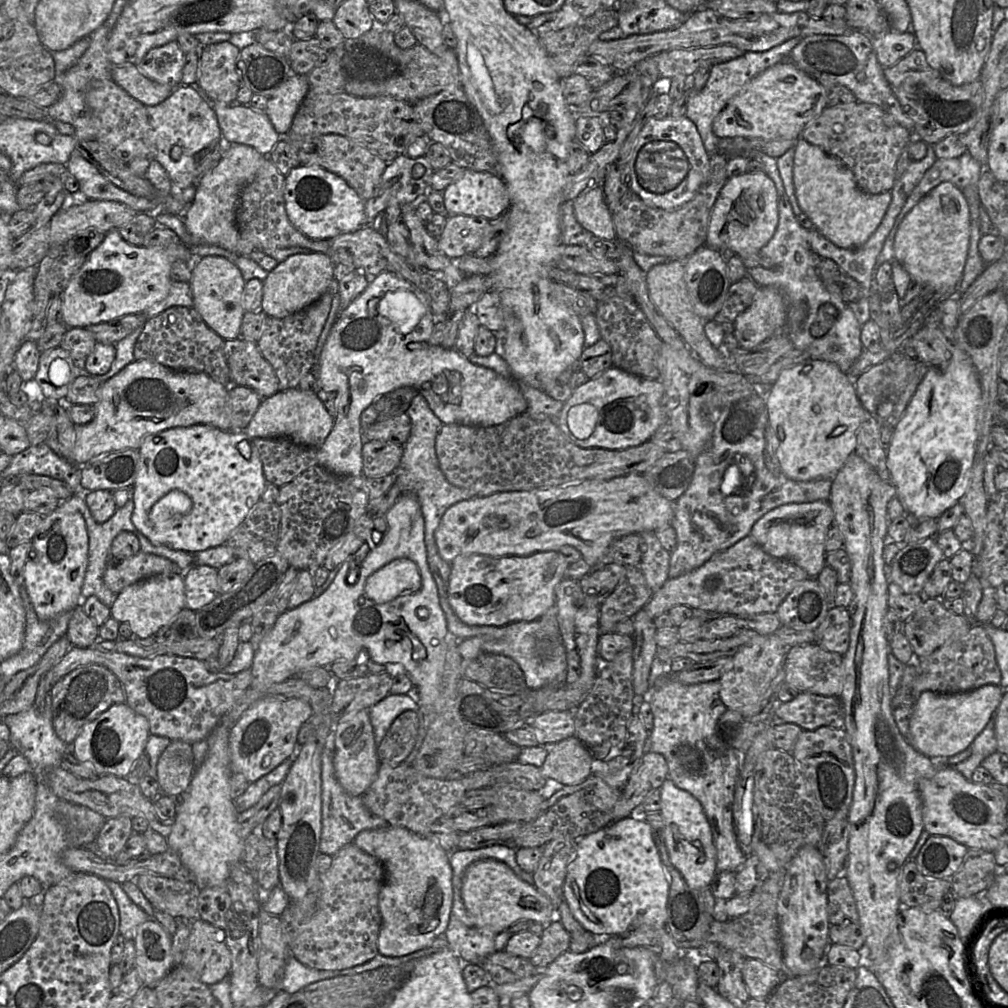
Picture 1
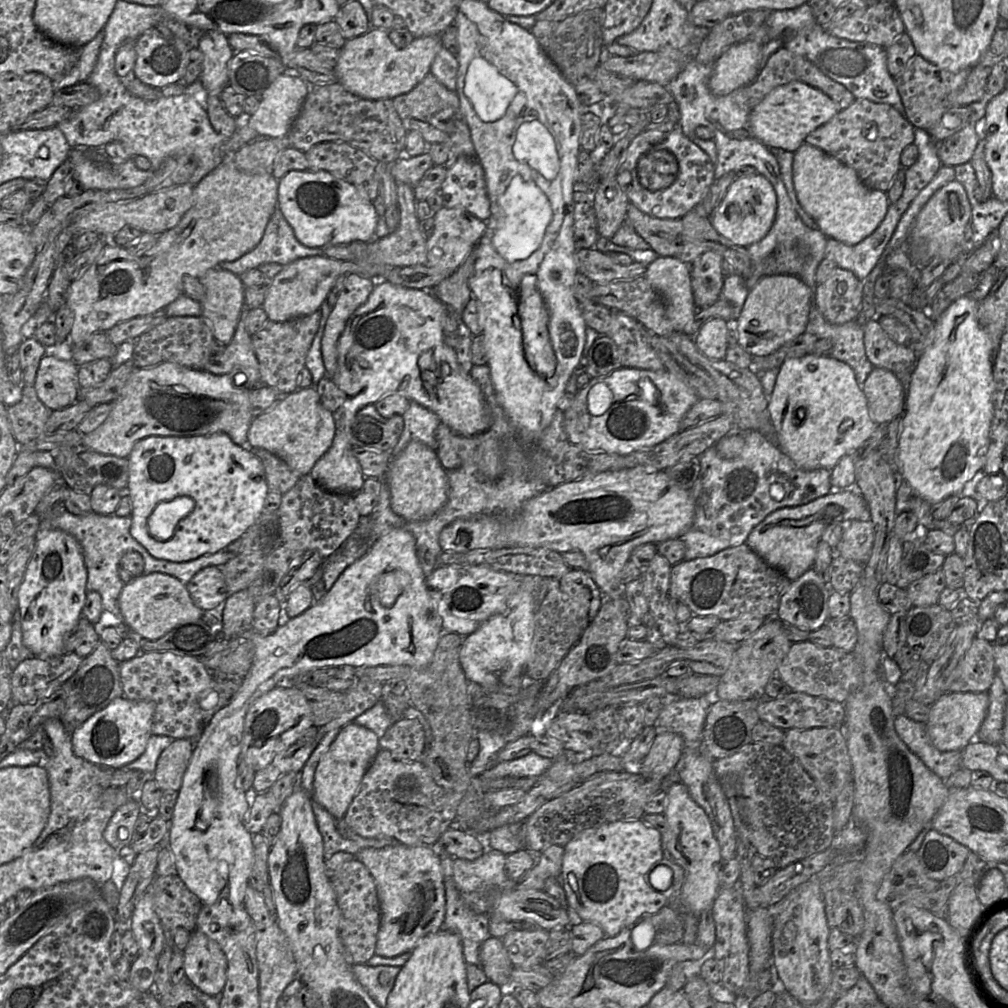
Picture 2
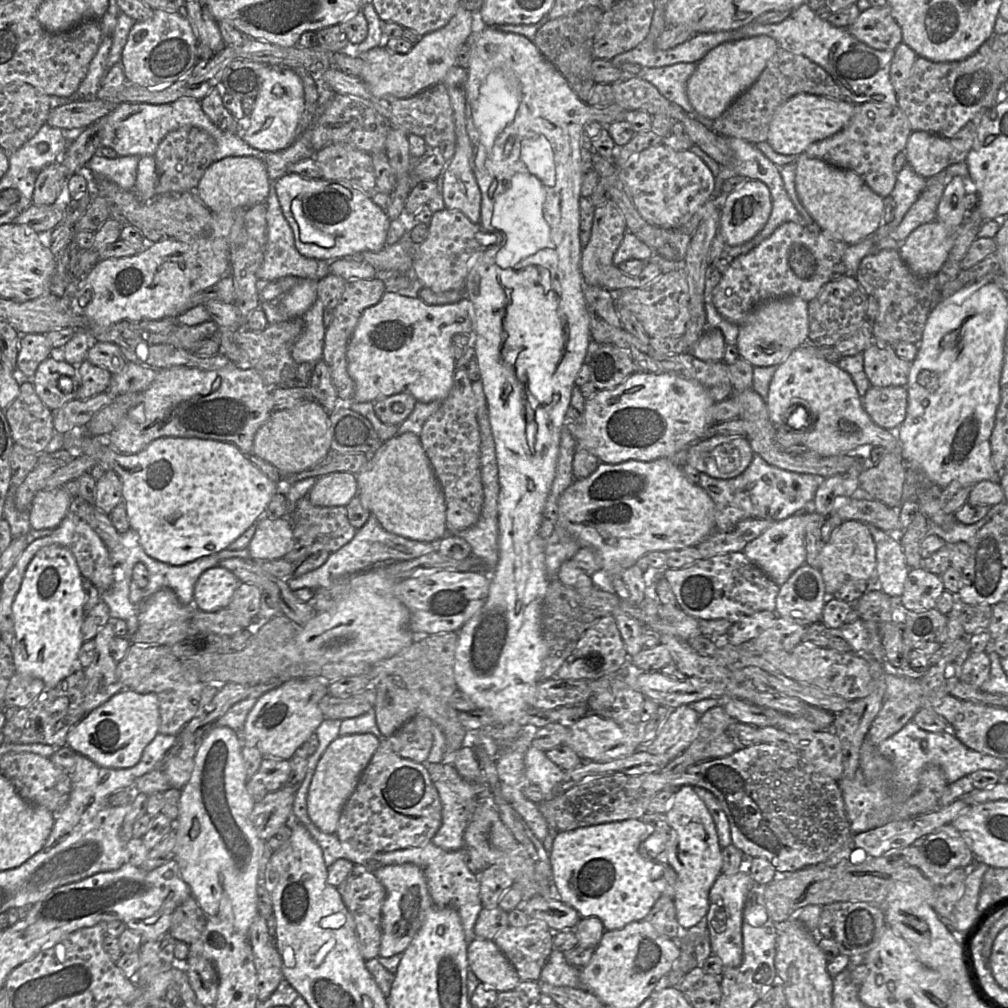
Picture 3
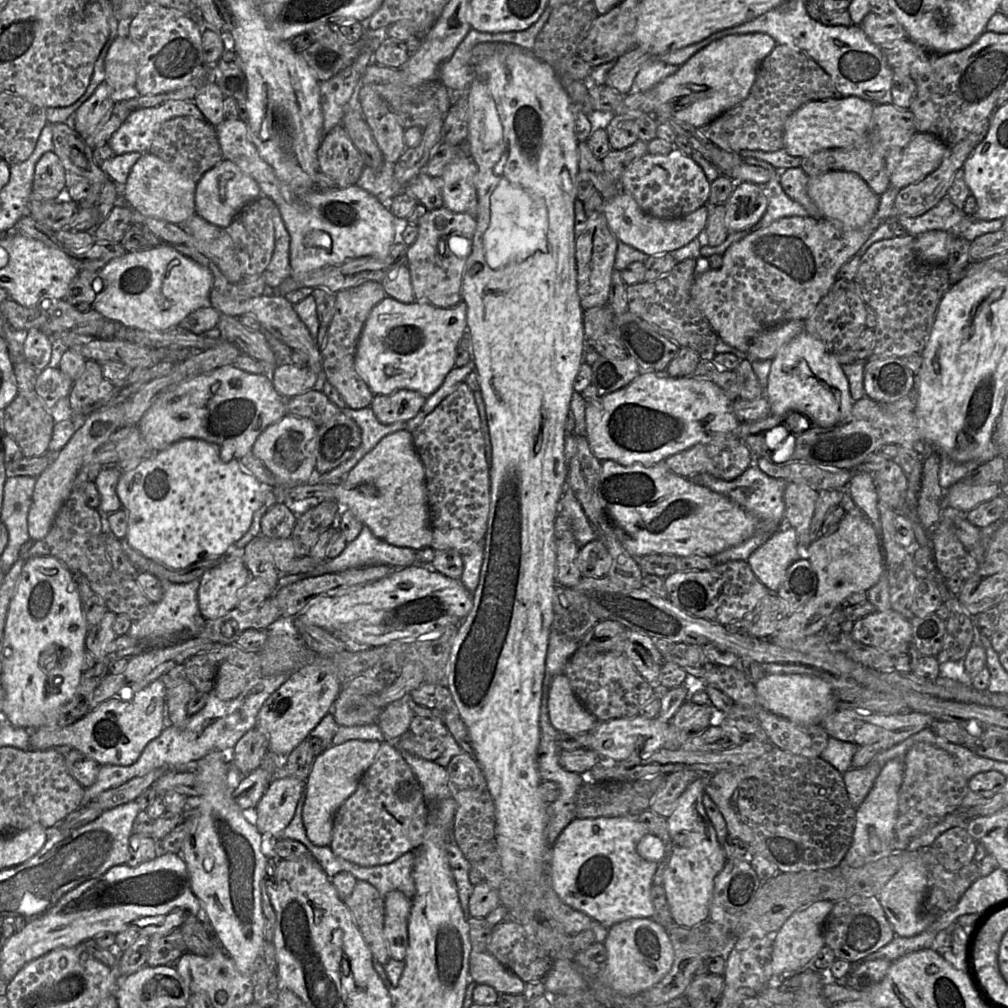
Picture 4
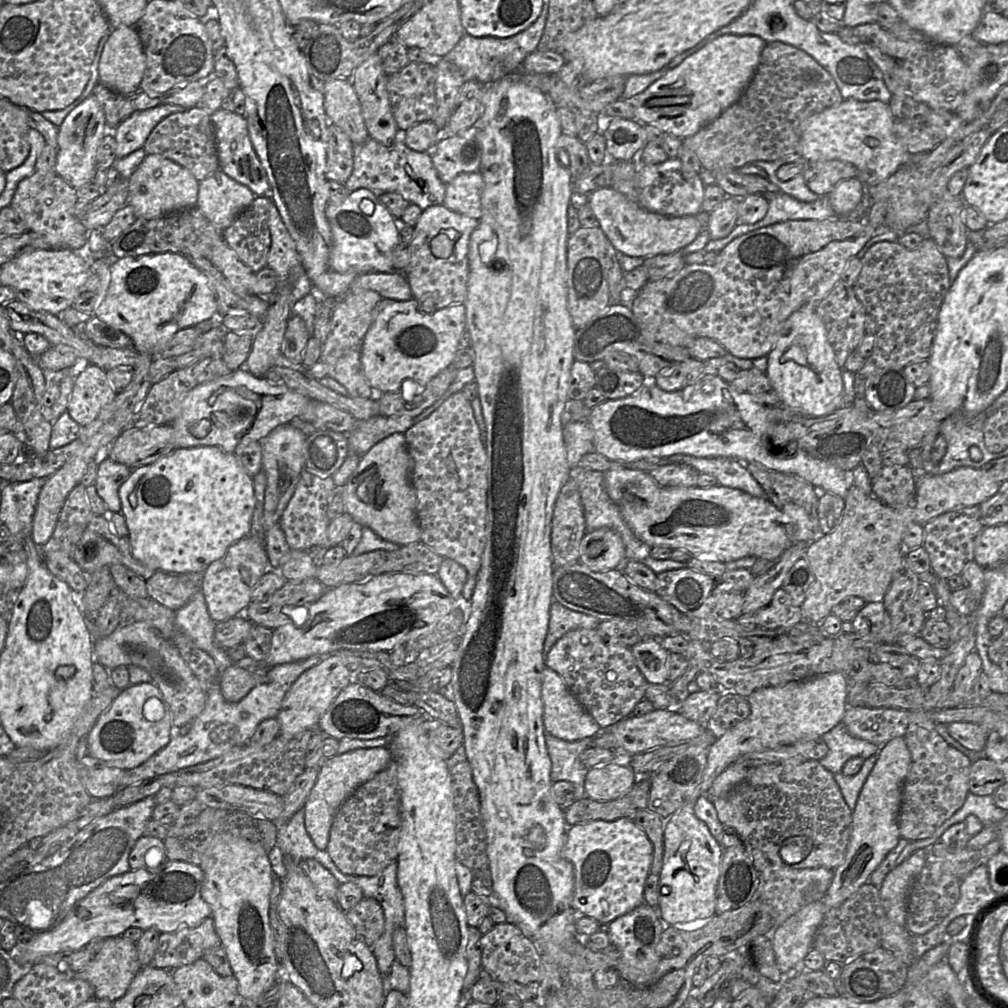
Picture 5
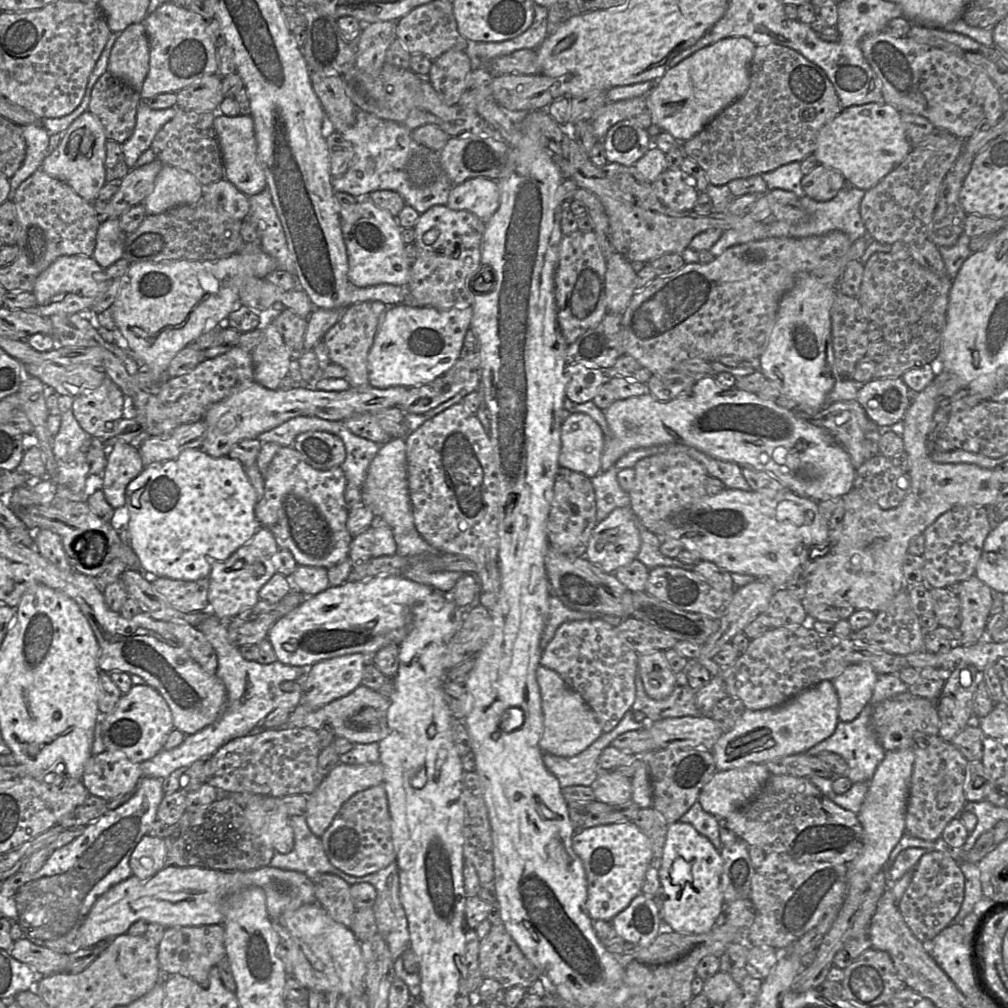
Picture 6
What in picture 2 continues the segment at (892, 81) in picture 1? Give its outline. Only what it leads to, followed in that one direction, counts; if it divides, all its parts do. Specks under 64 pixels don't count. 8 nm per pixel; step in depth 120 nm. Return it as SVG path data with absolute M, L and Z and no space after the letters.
M915 54L908 61L903 72L894 78L897 91L905 109L906 120L913 127L927 131L949 109L948 96L965 85L970 70L950 72Z

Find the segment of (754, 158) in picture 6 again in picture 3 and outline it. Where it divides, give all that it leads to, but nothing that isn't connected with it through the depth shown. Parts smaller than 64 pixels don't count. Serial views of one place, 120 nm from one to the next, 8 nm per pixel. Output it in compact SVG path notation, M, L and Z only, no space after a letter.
M779 47L756 82L713 121L711 130L724 137L740 138L753 144L765 142L776 109L800 93L826 96L841 101L848 100L832 76L822 67L804 56Z

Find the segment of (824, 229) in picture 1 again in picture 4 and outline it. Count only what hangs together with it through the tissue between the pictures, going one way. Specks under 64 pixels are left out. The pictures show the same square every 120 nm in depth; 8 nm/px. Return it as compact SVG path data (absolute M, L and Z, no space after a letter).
M829 171L808 177L807 191L822 217L839 221L845 229L860 229L867 225L875 216L880 204L880 196L854 172Z

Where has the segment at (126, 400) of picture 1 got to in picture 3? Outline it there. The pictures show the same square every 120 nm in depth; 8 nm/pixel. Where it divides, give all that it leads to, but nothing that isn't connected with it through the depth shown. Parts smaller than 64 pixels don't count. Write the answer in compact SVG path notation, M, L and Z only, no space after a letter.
M235 365L214 371L186 367L165 368L159 369L155 381L137 396L137 404L130 408L106 439L111 448L124 454L136 454L160 437L196 437L233 443L244 455L249 455L252 454L257 430L272 412L271 387L267 386L259 373L252 368L240 369Z

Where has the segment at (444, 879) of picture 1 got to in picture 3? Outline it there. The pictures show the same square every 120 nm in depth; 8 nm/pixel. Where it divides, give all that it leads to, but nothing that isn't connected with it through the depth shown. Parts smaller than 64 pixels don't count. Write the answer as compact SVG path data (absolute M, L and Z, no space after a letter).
M415 864L387 865L374 875L384 886L386 898L382 906L380 957L403 954L421 928L429 911L435 907L423 871Z

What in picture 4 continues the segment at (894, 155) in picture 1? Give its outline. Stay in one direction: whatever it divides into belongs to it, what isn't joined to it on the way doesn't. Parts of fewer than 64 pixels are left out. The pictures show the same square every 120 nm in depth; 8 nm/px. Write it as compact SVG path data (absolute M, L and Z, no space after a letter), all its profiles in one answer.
M875 104L869 129L864 142L855 147L824 149L802 158L800 167L808 177L829 171L846 171L858 174L878 196L890 185L890 175L886 169L886 158L893 148L906 147L917 133L915 118L909 109L898 108L893 104Z

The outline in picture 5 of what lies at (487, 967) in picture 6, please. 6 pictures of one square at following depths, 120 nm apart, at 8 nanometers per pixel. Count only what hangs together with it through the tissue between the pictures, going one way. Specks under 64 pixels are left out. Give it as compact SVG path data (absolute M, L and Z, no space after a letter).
M508 922L495 924L492 930L482 935L480 945L483 973L493 980L501 983L517 982L525 986L543 980L544 967L537 947L518 926Z

